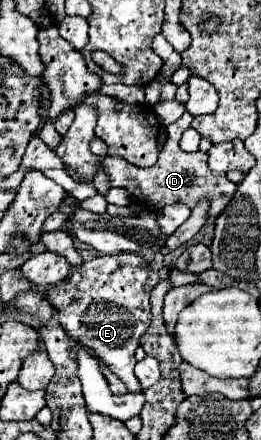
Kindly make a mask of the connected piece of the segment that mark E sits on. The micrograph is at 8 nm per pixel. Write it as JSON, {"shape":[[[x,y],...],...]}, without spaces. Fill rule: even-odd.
{"shape":[[[135,253],[101,255],[91,261],[83,261],[65,281],[53,285],[45,293],[51,305],[59,311],[59,321],[67,335],[95,351],[129,391],[141,391],[139,381],[133,375],[133,367],[137,363],[133,353],[151,323],[151,303],[149,295],[143,291],[149,269],[141,267],[141,261],[143,257]]]}

